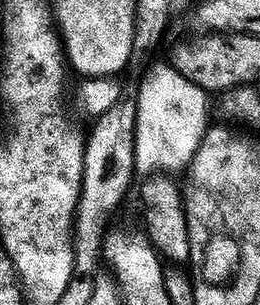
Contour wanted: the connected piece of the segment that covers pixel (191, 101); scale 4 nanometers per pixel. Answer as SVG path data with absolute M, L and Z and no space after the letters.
M169 63L155 66L150 77L147 78L140 90L138 98L138 116L136 118L136 169L139 173L150 170L185 171L196 151L202 146L210 123L208 123L207 93L184 78L174 66Z

